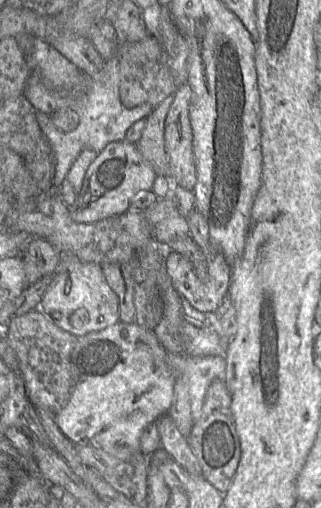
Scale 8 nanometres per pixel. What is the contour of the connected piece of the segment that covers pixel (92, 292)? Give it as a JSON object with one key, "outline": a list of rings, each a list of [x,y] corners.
{"outline":[[[61,253],[39,308],[61,329],[75,336],[98,332],[120,322],[119,297],[108,285],[102,267]]]}

